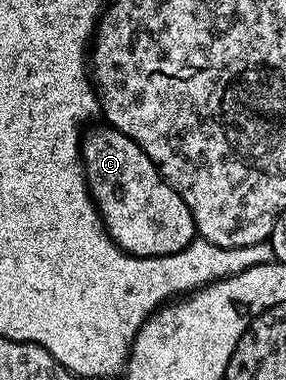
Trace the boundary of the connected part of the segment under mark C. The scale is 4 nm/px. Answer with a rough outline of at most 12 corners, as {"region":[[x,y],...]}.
{"region":[[82,138],[85,179],[131,255],[179,253],[191,209],[134,139]]}

